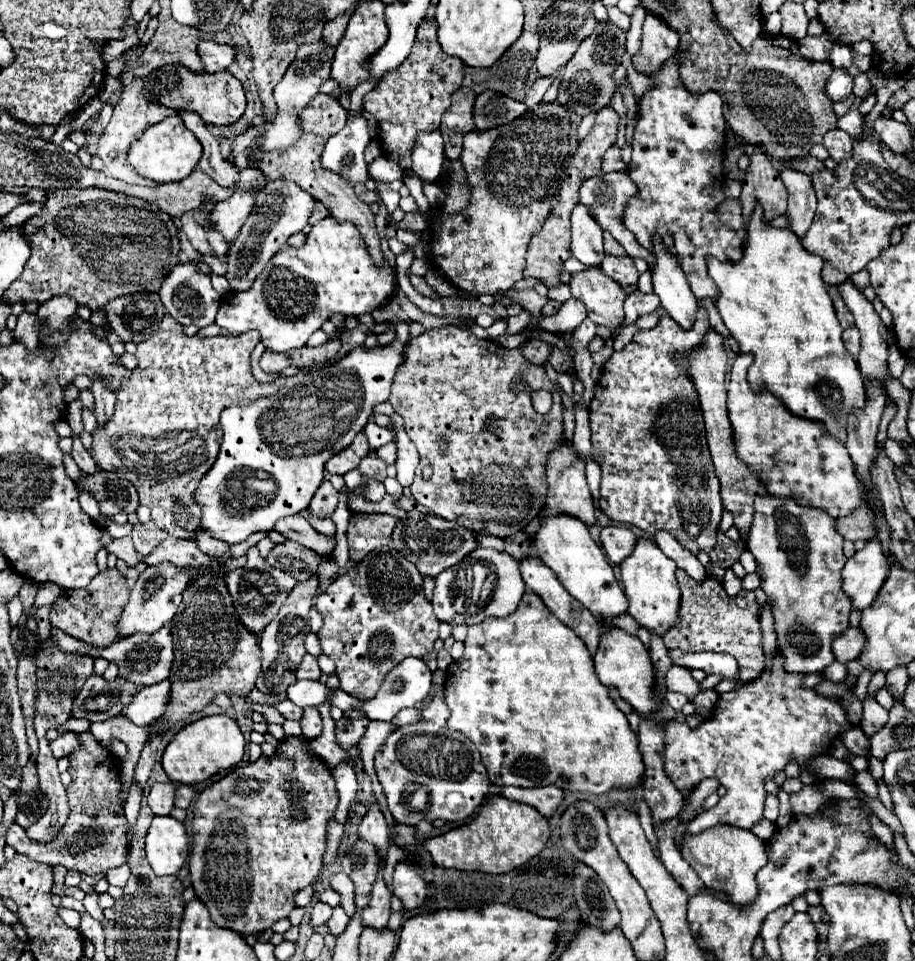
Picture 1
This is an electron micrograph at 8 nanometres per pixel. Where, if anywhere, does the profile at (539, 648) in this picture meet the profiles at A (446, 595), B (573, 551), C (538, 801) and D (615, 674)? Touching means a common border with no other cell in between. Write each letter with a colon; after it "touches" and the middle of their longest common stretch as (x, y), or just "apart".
A: touches (500, 616)
B: apart
C: touches (536, 786)
D: touches (596, 673)

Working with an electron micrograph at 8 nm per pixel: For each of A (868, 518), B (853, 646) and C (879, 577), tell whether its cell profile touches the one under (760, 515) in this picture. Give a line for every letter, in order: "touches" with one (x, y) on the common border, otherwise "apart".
A: touches (838, 530)
B: touches (834, 640)
C: touches (843, 585)

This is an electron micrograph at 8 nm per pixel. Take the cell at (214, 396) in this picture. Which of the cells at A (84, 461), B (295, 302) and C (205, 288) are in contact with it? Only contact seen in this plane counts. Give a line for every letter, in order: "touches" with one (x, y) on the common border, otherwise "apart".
A: touches (93, 460)
B: touches (245, 332)
C: touches (175, 319)

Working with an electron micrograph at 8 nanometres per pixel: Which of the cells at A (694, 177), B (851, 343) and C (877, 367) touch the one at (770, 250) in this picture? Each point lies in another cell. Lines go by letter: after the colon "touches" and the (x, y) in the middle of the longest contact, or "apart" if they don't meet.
A: touches (722, 261)
B: touches (845, 348)
C: touches (858, 368)

